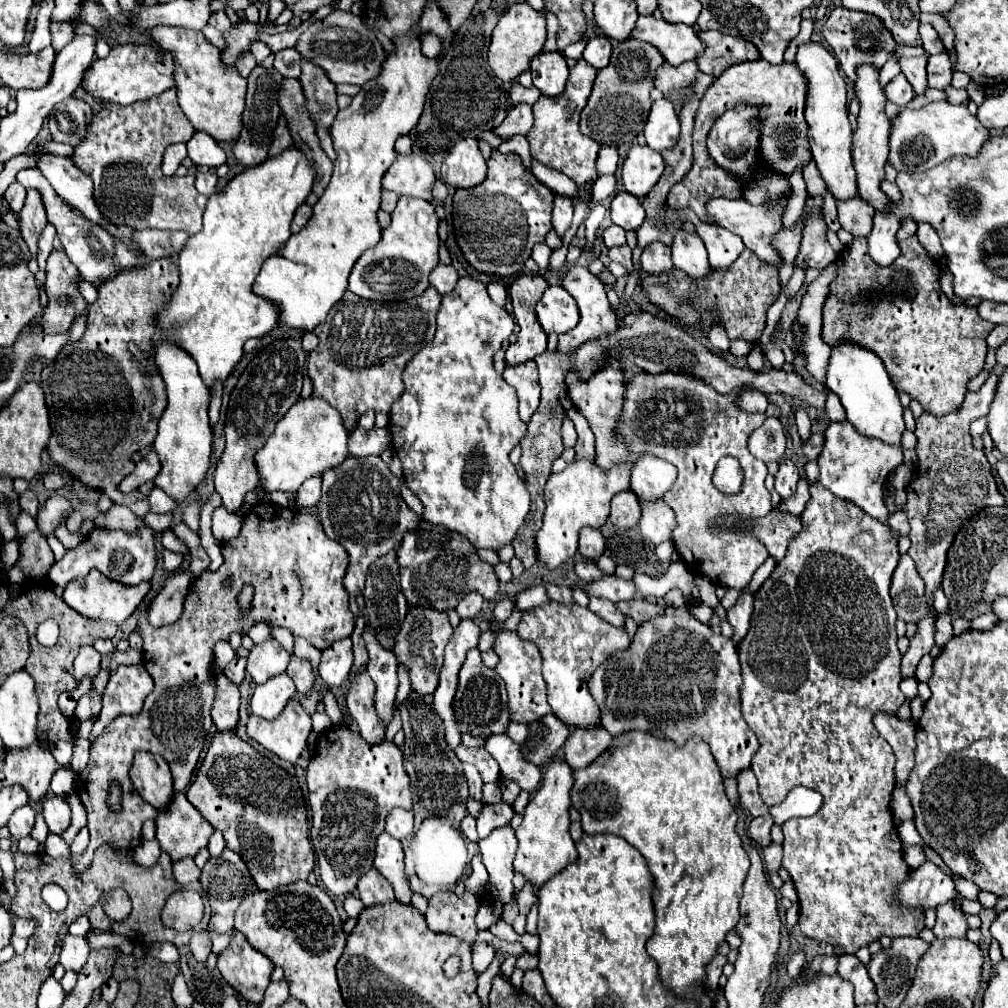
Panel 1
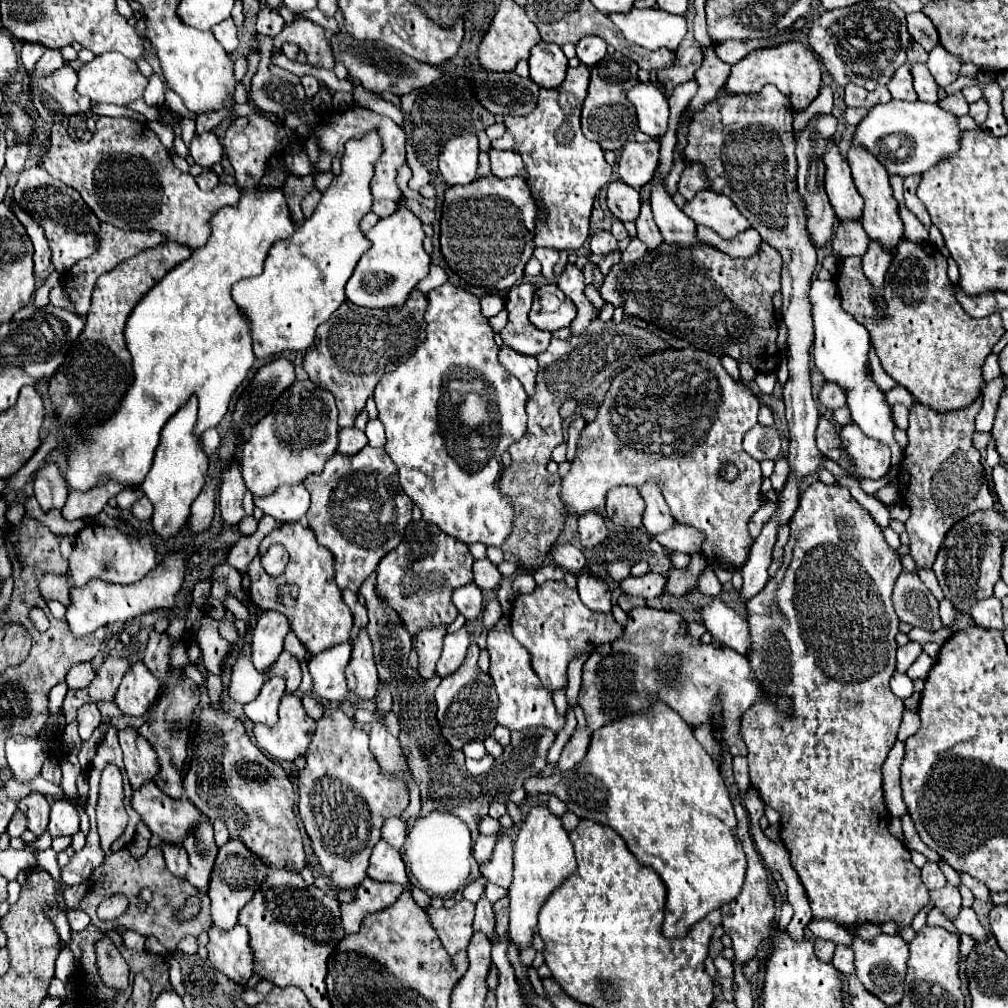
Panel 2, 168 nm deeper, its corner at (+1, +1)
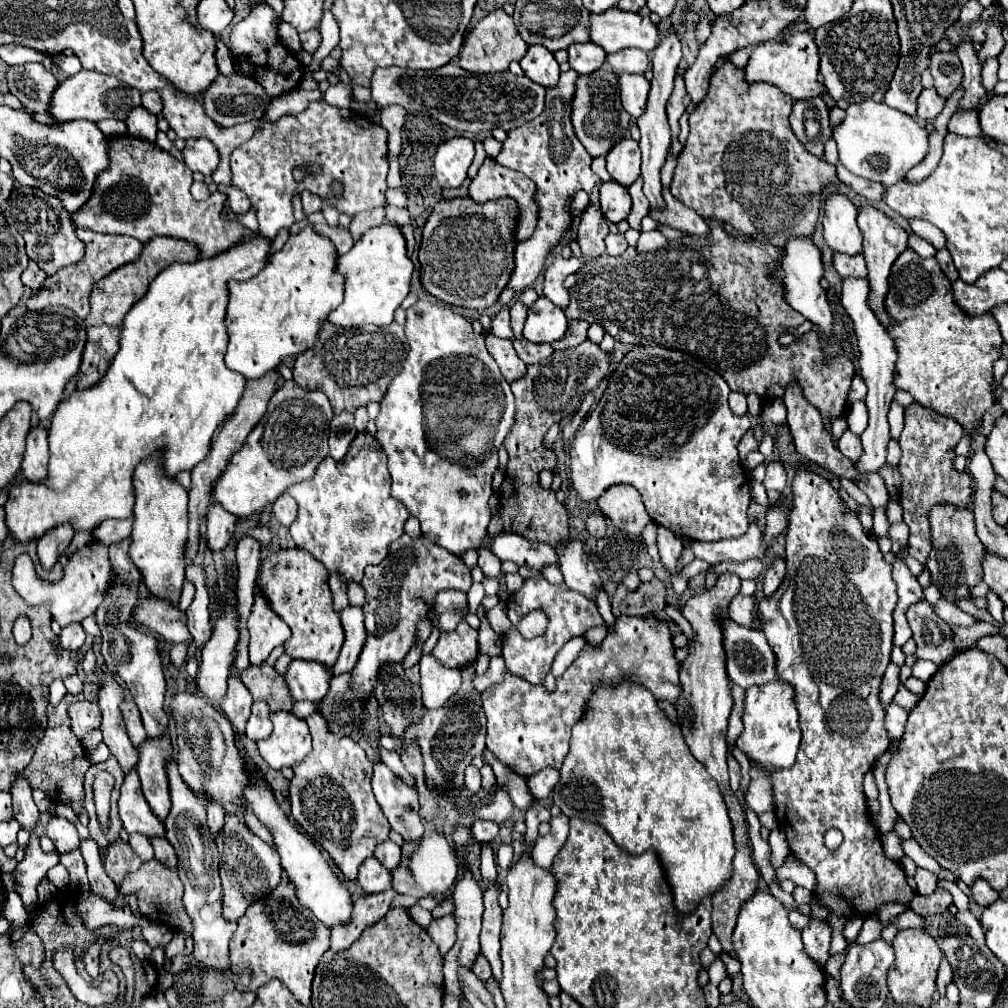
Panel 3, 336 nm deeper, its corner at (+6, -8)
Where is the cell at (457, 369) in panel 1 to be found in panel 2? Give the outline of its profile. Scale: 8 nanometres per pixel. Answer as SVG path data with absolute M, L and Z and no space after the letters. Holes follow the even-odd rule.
M445 283L433 291L427 293L427 311L425 311L425 323L427 323L427 337L423 345L415 351L411 359L407 359L403 365L399 365L393 373L385 375L379 385L375 387L375 403L379 411L379 421L385 425L387 445L385 451L393 459L399 471L399 483L405 495L421 509L423 519L431 525L437 525L443 533L463 541L463 543L475 543L481 541L483 545L501 547L505 537L511 531L513 525L513 509L511 503L499 493L497 483L489 487L489 475L493 475L493 467L501 467L501 455L509 449L511 443L519 441L527 429L527 415L525 415L525 401L527 393L519 379L511 375L507 369L501 367L497 353L499 347L493 339L493 329L487 321L487 317L481 315L479 299L459 289L451 283ZM461 365L473 369L477 375L481 375L491 389L495 389L495 403L499 409L499 431L495 435L453 435L453 431L443 429L439 423L439 399L443 393L443 379L451 371L451 367ZM481 469L481 487L477 487L477 471Z

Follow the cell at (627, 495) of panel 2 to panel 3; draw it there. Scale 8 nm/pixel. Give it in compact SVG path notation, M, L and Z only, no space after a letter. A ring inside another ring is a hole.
M626 484L610 486L598 498L598 508L616 528L626 534L640 534L644 526L650 524L650 516L642 504L640 494Z

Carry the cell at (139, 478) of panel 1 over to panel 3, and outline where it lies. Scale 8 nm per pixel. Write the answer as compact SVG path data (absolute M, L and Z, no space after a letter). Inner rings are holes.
M54 526L50 534L44 534L38 540L38 558L46 568L52 568L54 562L60 558L60 554L68 548L70 540L74 536L74 530L70 526Z

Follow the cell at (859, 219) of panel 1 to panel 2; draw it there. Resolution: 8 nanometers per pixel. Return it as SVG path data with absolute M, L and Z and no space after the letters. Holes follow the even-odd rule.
M851 221L851 223L841 223L837 227L835 239L833 239L833 255L839 259L845 257L863 257L867 247L869 247L869 237L865 233L865 229L861 227L859 221Z

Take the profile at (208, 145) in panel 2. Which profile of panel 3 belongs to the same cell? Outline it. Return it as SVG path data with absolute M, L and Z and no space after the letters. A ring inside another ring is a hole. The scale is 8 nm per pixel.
M190 138L184 148L184 164L192 172L212 174L218 166L218 150L216 146L206 138Z

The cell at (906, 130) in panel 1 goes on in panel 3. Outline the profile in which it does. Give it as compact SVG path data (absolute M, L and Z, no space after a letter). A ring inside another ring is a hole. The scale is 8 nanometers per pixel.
M866 100L862 104L850 104L846 118L834 128L834 140L838 144L840 162L856 176L892 186L900 182L910 168L920 164L930 150L930 132L918 124L914 116L902 114L886 106L884 102Z

